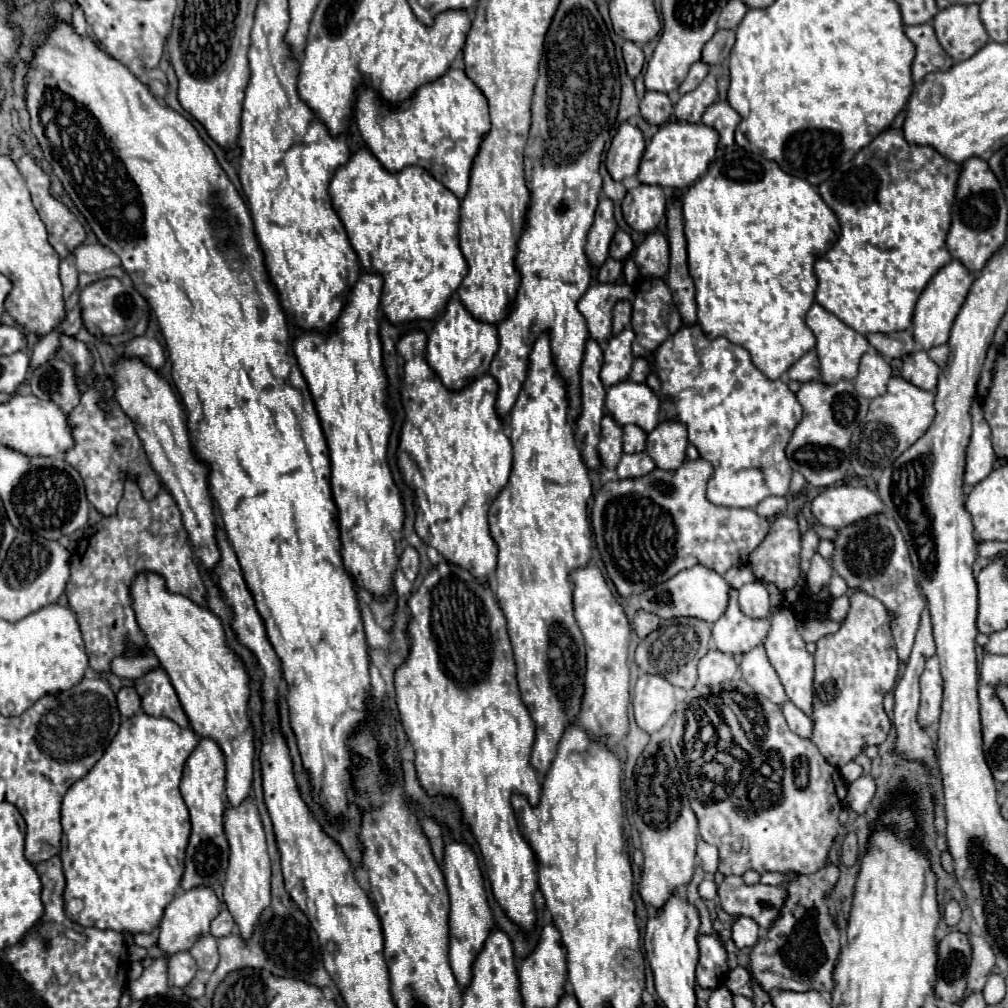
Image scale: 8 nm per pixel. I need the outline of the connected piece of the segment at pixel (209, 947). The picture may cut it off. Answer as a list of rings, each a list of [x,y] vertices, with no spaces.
[[[202,936],[192,948],[190,948],[190,954],[194,956],[198,968],[202,970],[208,970],[212,972],[218,964],[218,940],[214,936]]]

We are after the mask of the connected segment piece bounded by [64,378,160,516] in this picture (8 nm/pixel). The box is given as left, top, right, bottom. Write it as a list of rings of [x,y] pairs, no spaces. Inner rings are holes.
[[[98,378],[94,388],[88,388],[82,394],[80,404],[68,414],[68,426],[72,430],[72,438],[74,438],[74,446],[70,450],[64,452],[64,460],[74,466],[78,470],[78,474],[82,476],[84,484],[86,484],[86,498],[88,502],[104,516],[114,516],[116,506],[122,498],[122,490],[124,490],[124,472],[130,472],[136,476],[136,482],[140,486],[140,490],[144,492],[146,500],[152,500],[158,492],[160,492],[160,482],[156,472],[152,470],[152,466],[146,460],[146,454],[142,450],[140,438],[134,432],[134,424],[124,416],[124,412],[120,410],[118,402],[114,400],[114,388],[112,388],[112,380],[110,378]],[[104,386],[106,388],[106,410],[112,414],[110,420],[104,418],[104,408],[98,406],[98,398],[100,392],[98,388]]]

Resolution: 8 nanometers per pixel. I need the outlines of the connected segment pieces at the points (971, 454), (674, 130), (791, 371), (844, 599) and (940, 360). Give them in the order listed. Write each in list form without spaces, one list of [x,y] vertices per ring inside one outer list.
[[[980,402],[972,404],[972,438],[966,452],[966,484],[978,484],[982,482],[992,470],[996,462],[996,454],[992,450],[992,438],[990,438],[990,426],[984,420],[984,412]]]
[[[668,122],[660,126],[652,142],[648,144],[640,162],[638,180],[642,184],[658,184],[658,186],[668,186],[668,188],[678,188],[678,190],[688,188],[690,184],[694,184],[694,180],[706,174],[710,162],[716,156],[718,140],[720,140],[718,132],[706,124]]]
[[[814,350],[806,352],[798,362],[794,362],[788,368],[788,378],[796,380],[796,382],[810,382],[810,380],[818,380],[818,356]]]
[[[840,596],[840,598],[830,602],[830,606],[826,610],[826,618],[830,618],[830,620],[844,620],[846,612],[848,612],[848,596]]]
[[[944,344],[944,346],[938,346],[938,348],[932,348],[932,350],[928,350],[928,356],[942,368],[944,364],[946,364],[946,358],[948,358],[948,346]]]

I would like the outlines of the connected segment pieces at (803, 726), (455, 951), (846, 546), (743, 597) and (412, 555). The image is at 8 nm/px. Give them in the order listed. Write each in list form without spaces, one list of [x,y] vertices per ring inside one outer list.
[[[788,700],[788,702],[784,702],[782,712],[784,712],[784,718],[786,718],[786,722],[788,722],[788,726],[790,726],[792,732],[796,732],[798,736],[810,738],[810,718],[808,718],[800,708],[796,708],[796,706]]]
[[[448,838],[448,842],[444,844],[442,872],[444,872],[444,880],[446,880],[446,888],[448,888],[448,898],[450,898],[450,914],[448,914],[450,964],[452,964],[458,984],[466,986],[470,982],[472,962],[478,956],[478,952],[482,950],[484,940],[488,938],[488,932],[494,926],[494,920],[492,920],[492,912],[486,902],[484,882],[482,882],[476,854],[466,842]]]
[[[884,512],[862,518],[850,526],[838,530],[838,536],[832,540],[834,554],[830,564],[834,572],[848,584],[848,588],[858,588],[860,592],[880,600],[890,614],[890,628],[898,646],[900,660],[908,660],[916,630],[920,626],[920,614],[926,608],[914,578],[914,568],[908,556],[908,546],[902,538],[898,524],[888,518]]]
[[[760,582],[744,584],[738,592],[740,592],[738,604],[740,604],[742,612],[746,612],[746,616],[754,616],[754,618],[762,618],[762,616],[768,618],[770,616],[768,592]]]
[[[406,546],[402,556],[400,556],[400,566],[406,574],[406,578],[412,582],[418,574],[418,566],[420,566],[420,560],[418,560],[418,552],[412,548],[412,546]]]

